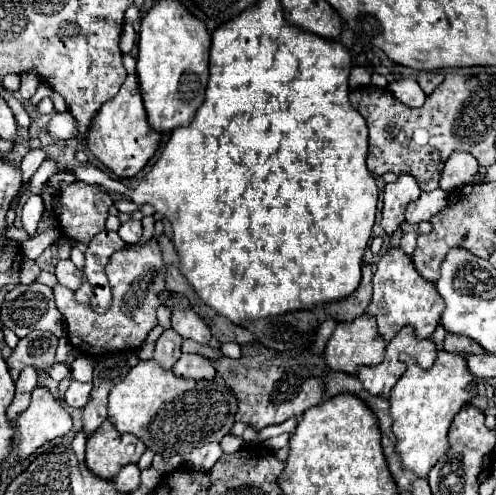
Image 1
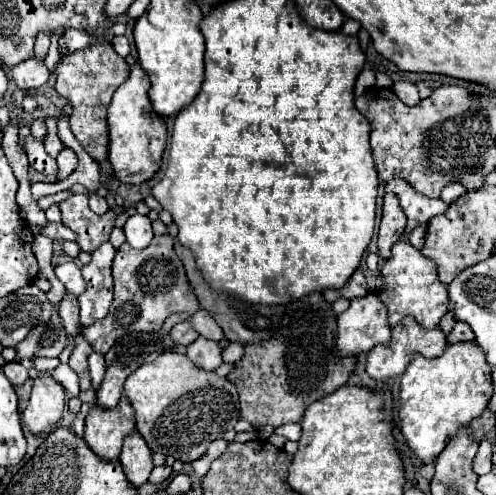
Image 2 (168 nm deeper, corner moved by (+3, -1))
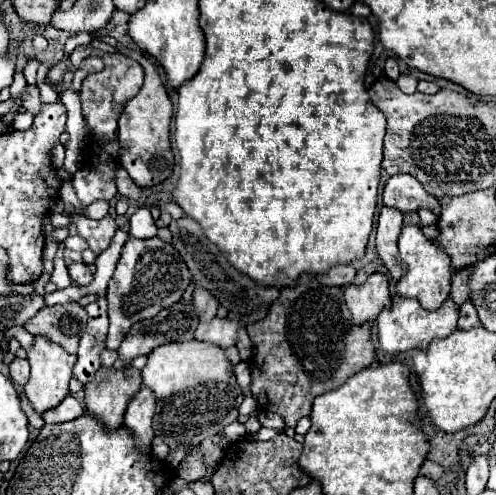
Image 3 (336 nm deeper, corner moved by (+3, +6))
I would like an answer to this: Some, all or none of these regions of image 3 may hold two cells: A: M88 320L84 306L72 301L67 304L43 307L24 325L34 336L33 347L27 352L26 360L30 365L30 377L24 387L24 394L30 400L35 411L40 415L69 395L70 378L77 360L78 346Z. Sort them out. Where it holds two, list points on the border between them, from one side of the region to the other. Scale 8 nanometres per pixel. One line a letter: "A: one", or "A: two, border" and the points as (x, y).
A: two, border (34, 336), (45, 335), (71, 353), (75, 353)

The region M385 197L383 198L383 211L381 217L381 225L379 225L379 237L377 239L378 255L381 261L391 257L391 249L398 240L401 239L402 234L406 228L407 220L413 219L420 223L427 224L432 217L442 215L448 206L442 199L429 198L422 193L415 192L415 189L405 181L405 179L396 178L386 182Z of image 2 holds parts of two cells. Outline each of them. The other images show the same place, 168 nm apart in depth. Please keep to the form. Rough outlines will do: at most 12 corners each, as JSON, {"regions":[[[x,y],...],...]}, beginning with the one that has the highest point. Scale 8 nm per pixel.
{"regions":[[[391,179],[385,191],[396,195],[408,220],[427,224],[448,209],[405,179]],[[396,195],[383,198],[377,239],[381,261],[406,228],[407,216]]]}

